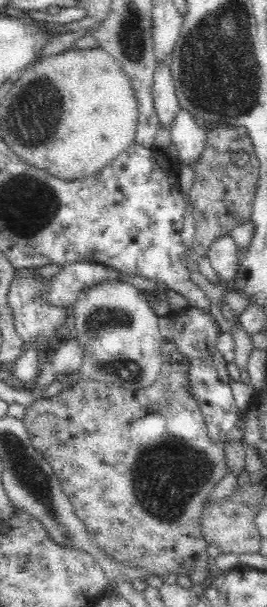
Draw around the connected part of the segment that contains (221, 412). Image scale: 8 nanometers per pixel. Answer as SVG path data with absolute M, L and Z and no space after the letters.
M189 306L180 311L170 311L166 316L159 317L158 328L164 339L172 342L188 360L189 387L195 399L199 401L209 441L225 444L241 413L235 405L232 394L231 384L234 381L227 369L228 362L216 345L217 337L223 334L218 322L210 311L197 309L197 306Z

